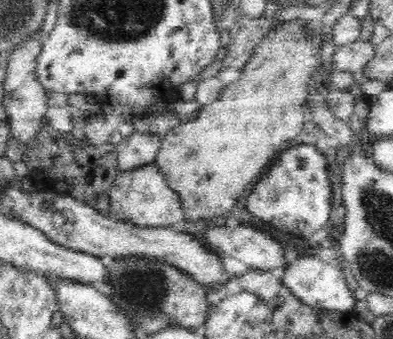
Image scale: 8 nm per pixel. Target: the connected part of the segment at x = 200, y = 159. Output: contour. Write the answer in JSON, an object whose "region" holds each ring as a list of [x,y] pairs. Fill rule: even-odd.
{"region":[[[289,20],[285,22],[280,28],[277,28],[274,32],[271,32],[264,40],[259,42],[256,51],[252,55],[252,58],[243,67],[242,76],[236,81],[227,85],[225,91],[221,93],[221,96],[212,103],[205,104],[201,109],[194,121],[188,123],[182,123],[178,126],[172,128],[172,130],[163,138],[160,139],[160,151],[157,155],[156,160],[153,164],[159,168],[159,172],[165,178],[165,184],[169,186],[169,189],[173,190],[177,194],[177,199],[179,206],[182,207],[184,214],[184,220],[187,222],[195,221],[208,221],[215,219],[215,217],[227,217],[235,203],[239,201],[239,197],[251,187],[251,183],[255,183],[259,179],[259,175],[263,173],[263,169],[267,167],[267,163],[271,163],[271,159],[275,157],[277,149],[285,143],[285,141],[290,141],[297,137],[301,130],[303,129],[304,123],[308,121],[308,117],[304,114],[306,108],[301,108],[301,106],[306,103],[307,91],[306,86],[310,81],[313,74],[313,67],[321,66],[320,55],[317,53],[317,49],[312,45],[312,39],[303,40],[303,34],[301,34],[301,20]]]}

